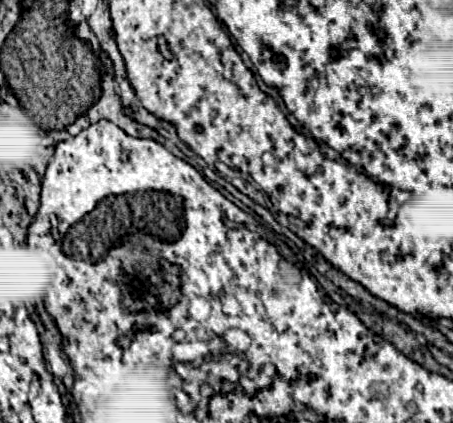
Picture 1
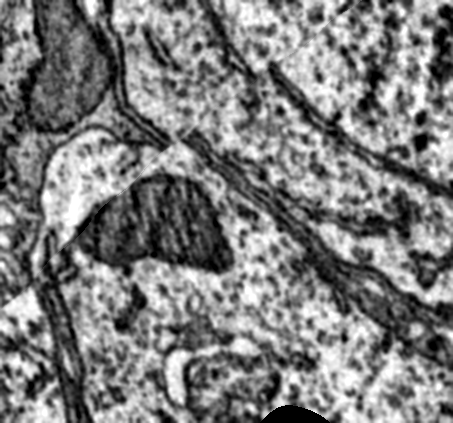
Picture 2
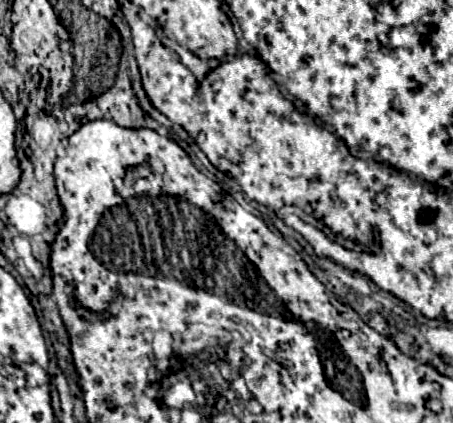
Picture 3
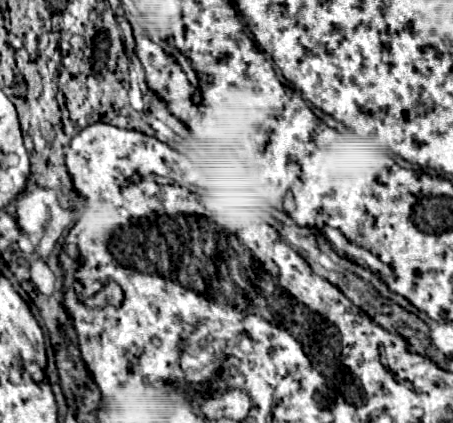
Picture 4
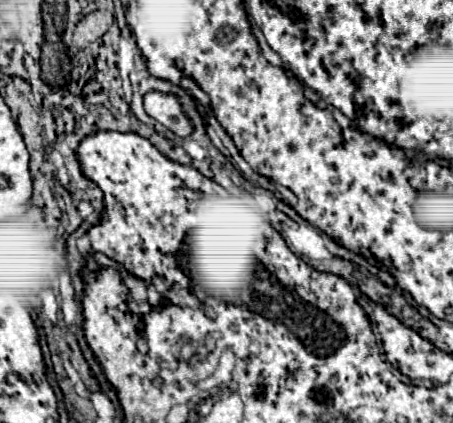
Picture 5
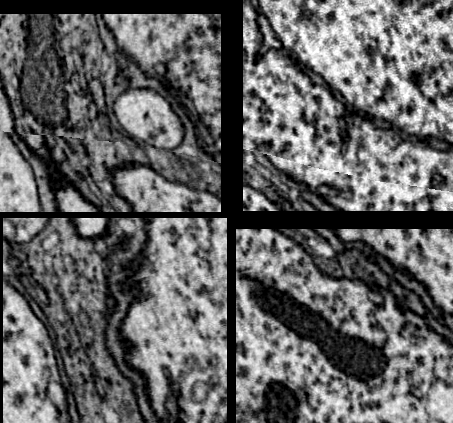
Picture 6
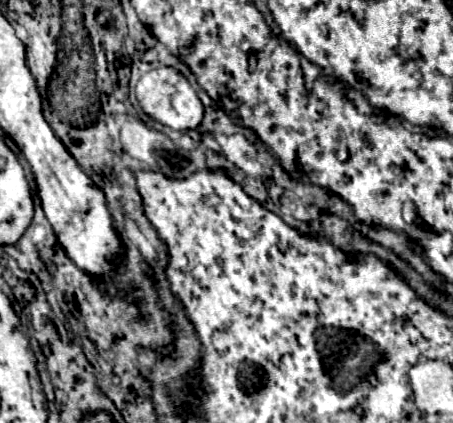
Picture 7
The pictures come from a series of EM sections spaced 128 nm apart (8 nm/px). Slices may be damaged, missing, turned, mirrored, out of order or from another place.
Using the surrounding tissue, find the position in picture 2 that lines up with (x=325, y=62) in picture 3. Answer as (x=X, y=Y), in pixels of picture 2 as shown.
(x=333, y=54)

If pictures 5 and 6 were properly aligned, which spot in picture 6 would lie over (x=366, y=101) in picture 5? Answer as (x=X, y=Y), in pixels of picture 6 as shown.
(x=368, y=97)

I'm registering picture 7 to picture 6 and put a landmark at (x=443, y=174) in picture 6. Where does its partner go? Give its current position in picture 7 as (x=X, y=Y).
(x=441, y=178)

